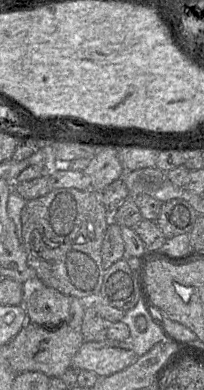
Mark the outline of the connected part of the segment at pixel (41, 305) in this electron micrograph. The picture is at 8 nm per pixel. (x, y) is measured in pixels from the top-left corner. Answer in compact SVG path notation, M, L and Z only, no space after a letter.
M44 285L38 286L22 305L30 323L58 328L68 318L71 299L58 290Z

